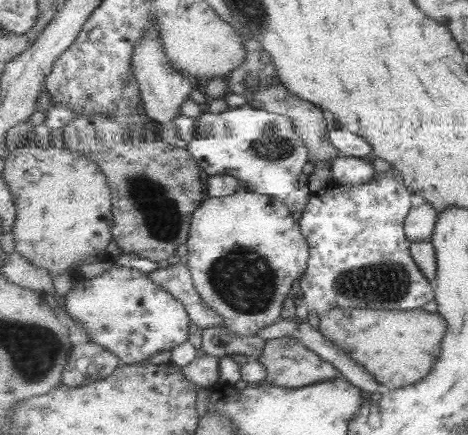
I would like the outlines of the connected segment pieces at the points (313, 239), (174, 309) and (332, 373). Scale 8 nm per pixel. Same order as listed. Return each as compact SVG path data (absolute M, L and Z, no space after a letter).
M377 172L373 182L369 182L369 184L361 184L357 186L333 185L332 187L327 187L326 189L312 193L312 198L309 199L309 203L307 203L307 207L305 207L301 218L299 219L301 230L304 233L305 238L309 241L311 250L310 260L308 261L308 270L301 277L300 286L298 288L303 294L303 300L297 301L296 303L297 316L304 322L307 322L307 316L309 316L309 314L316 313L321 316L324 315L325 311L337 307L342 309L364 308L388 311L401 309L411 311L418 308L424 308L427 303L435 301L437 299L435 283L429 281L427 276L420 270L420 266L416 264L416 261L412 256L412 241L409 240L406 232L406 218L417 201L412 189L410 189L404 182L399 182L397 176L381 172Z
M112 265L106 272L97 277L84 278L78 270L68 272L75 280L75 288L65 297L66 312L78 328L85 331L95 344L109 349L121 358L122 364L137 364L159 352L173 350L179 344L189 340L190 316L184 304L173 297L172 293L156 284L148 274L127 266Z
M281 337L266 341L263 354L259 360L267 367L267 376L265 382L271 383L283 388L301 388L311 384L333 380L337 376L342 376L341 371L326 361L321 355L307 348L303 342L297 338Z

